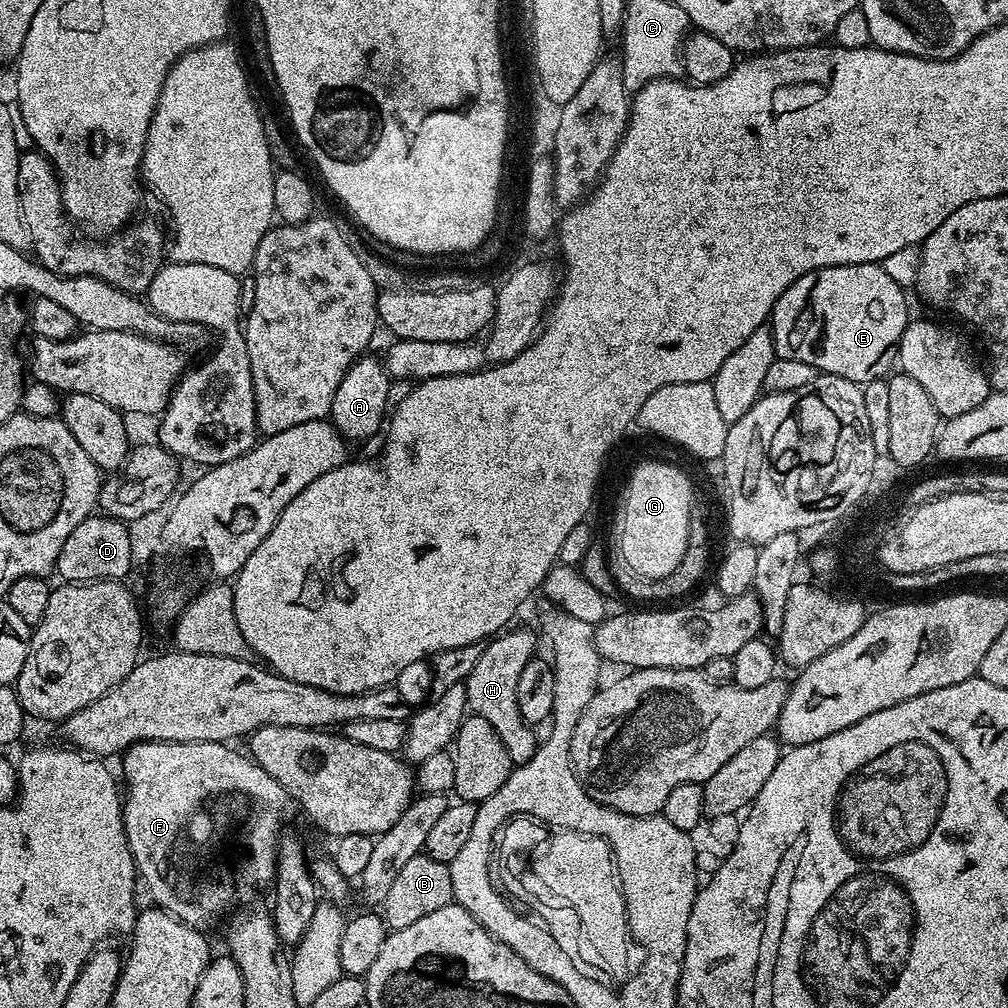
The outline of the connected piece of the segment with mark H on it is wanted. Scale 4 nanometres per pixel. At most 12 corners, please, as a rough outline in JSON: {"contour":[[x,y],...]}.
{"contour":[[535,631],[489,639],[462,685],[468,712],[494,726],[513,765],[530,762],[537,729],[518,710],[518,678]]}

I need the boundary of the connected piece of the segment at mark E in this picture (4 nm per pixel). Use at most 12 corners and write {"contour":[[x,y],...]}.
{"contour":[[883,263],[807,272],[776,299],[776,359],[861,386],[910,321]]}

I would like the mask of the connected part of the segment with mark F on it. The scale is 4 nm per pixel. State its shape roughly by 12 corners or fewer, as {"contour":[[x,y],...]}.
{"contour":[[243,751],[123,753],[153,905],[207,933],[276,878],[290,797]]}

